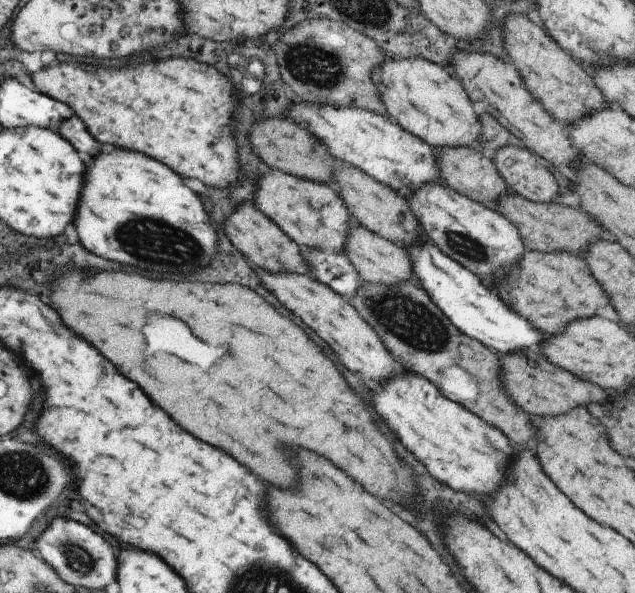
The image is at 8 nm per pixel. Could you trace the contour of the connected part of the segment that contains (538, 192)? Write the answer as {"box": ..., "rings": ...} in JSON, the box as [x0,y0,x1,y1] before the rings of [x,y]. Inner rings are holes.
{"box":[492,145,557,202],"rings":[[[515,145],[495,149],[492,159],[507,191],[535,202],[556,200],[557,181],[530,150]]]}

